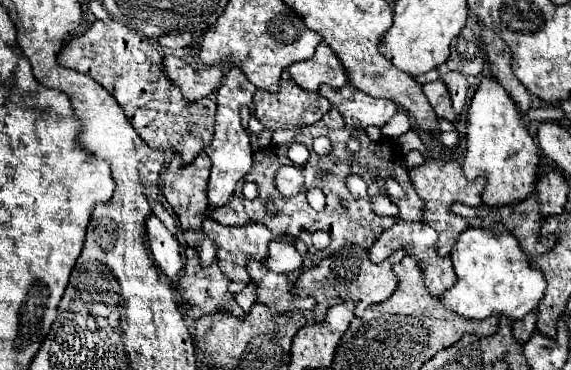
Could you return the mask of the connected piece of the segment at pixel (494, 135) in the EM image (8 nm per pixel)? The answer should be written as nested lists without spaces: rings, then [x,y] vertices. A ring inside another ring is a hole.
[[[483,78],[471,100],[467,116],[467,156],[463,162],[465,178],[485,180],[485,188],[481,190],[481,200],[485,206],[509,206],[533,194],[537,182],[537,164],[539,148],[535,138],[523,126],[521,114],[511,96],[495,78]]]

